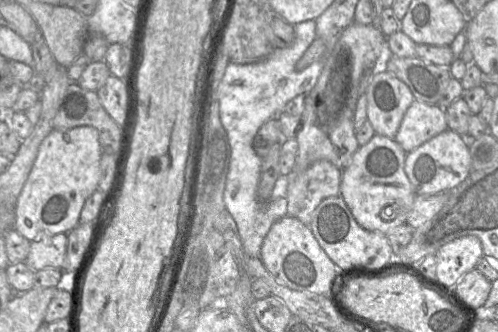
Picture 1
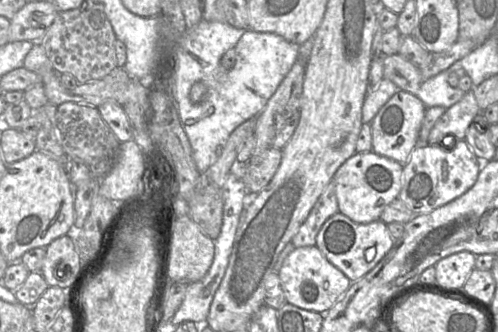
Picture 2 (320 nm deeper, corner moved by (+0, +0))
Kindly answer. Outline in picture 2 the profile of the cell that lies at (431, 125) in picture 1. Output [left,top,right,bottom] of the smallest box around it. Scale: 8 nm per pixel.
[427,90,481,145]

